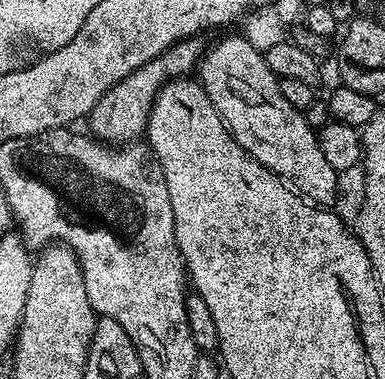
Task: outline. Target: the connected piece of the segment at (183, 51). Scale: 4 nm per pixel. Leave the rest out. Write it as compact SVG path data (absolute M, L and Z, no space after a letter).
M201 36L185 37L172 47L168 47L156 59L144 63L132 75L120 79L92 107L88 118L89 132L99 141L107 143L130 143L141 138L146 131L146 124L154 106L159 89L168 81L176 81L193 74L197 70L204 52Z

